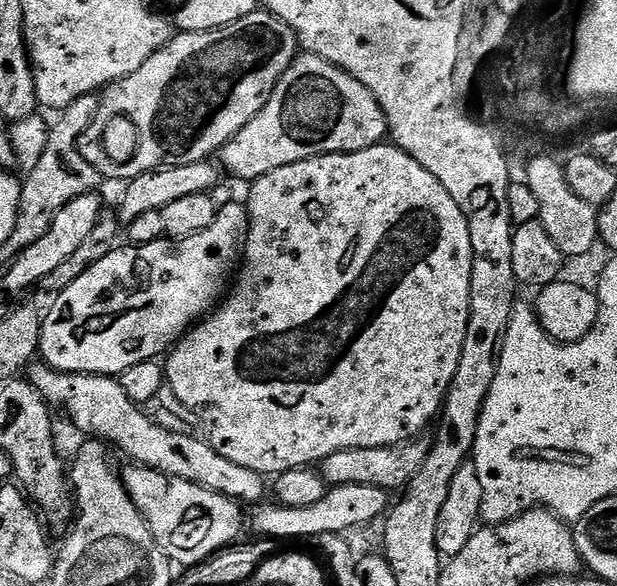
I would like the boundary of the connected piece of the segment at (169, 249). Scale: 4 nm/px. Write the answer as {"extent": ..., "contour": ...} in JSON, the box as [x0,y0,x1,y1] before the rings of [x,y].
{"extent":[39,202,248,376],"contour":[[[232,202],[229,206],[221,205],[214,224],[210,224],[210,228],[202,228],[202,232],[194,236],[175,240],[165,236],[150,244],[124,244],[110,251],[102,260],[98,260],[98,264],[82,272],[74,284],[55,295],[53,302],[56,303],[49,308],[48,314],[46,310],[40,323],[39,357],[53,370],[60,370],[64,374],[109,376],[119,376],[126,372],[126,368],[134,368],[134,364],[159,359],[160,353],[163,355],[171,351],[221,301],[241,261],[247,236],[248,211],[241,203],[239,206]]]}

